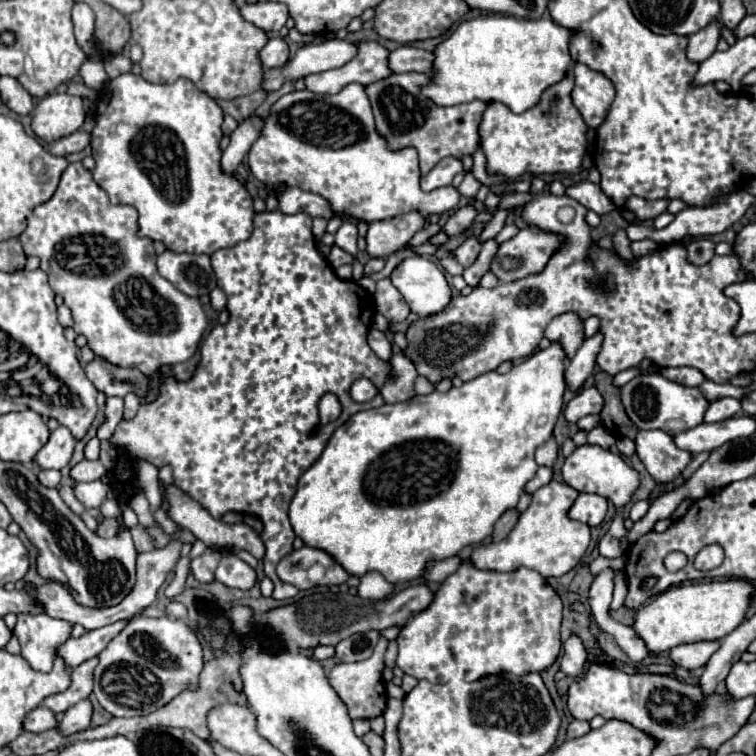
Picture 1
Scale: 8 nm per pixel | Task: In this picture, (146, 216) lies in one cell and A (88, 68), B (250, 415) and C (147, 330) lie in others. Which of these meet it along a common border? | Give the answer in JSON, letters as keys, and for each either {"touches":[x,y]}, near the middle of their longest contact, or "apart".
{"A":{"touches":[105,87]},"B":{"touches":[239,241]},"C":{"touches":[121,204]}}

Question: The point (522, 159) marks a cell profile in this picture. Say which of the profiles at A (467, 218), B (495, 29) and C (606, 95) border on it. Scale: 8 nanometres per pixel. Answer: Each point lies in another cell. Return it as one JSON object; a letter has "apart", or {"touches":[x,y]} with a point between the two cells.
{"A":"apart","B":{"touches":[537,99]},"C":{"touches":[573,101]}}

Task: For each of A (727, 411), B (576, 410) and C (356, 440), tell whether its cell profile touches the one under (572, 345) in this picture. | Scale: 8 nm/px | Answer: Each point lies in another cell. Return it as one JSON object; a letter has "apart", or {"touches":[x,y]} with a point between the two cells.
{"A":"apart","B":"apart","C":{"touches":[562,349]}}

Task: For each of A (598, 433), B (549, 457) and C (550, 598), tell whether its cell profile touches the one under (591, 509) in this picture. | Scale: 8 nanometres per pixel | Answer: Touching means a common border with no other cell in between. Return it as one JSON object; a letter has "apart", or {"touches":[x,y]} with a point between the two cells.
{"A":"apart","B":"apart","C":"apart"}

